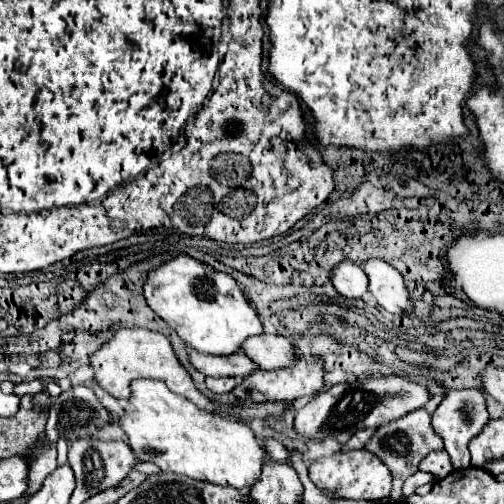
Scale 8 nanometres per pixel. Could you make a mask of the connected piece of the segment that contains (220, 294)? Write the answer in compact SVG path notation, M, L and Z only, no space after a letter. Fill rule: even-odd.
M178 256L152 270L144 284L144 296L148 306L172 326L188 346L204 354L236 354L242 350L246 338L262 334L258 312L252 308L238 282L230 274L218 272L190 256Z

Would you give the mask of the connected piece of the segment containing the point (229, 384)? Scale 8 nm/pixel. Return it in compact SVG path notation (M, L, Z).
M206 378L206 386L216 394L224 394L236 386L236 380L234 378Z

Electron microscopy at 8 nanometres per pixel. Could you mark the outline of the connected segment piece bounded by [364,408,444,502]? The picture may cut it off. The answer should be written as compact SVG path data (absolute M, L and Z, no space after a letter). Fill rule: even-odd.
M420 408L418 412L410 412L410 414L406 414L406 416L398 418L398 420L394 420L394 422L390 422L390 424L380 426L380 428L376 430L376 434L366 442L364 448L366 448L368 452L376 454L376 456L382 460L382 464L386 464L386 466L390 468L392 480L394 480L394 482L392 482L392 484L394 484L394 490L391 491L389 499L398 502L397 500L403 497L402 487L404 480L406 480L408 476L412 476L412 474L418 470L420 462L422 462L430 452L444 450L444 444L442 444L442 440L438 440L438 436L434 434L428 412L426 412L424 408Z

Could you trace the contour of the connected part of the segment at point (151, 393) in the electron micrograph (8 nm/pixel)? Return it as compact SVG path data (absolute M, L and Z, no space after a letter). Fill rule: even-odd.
M134 380L130 388L132 388L132 396L126 402L126 414L124 418L120 418L120 426L130 440L128 442L130 448L142 462L152 462L160 466L164 472L176 472L196 480L204 480L220 486L232 486L232 488L250 488L254 480L258 480L260 470L268 460L268 454L264 450L264 444L256 440L248 424L206 414L184 396L170 392L166 384L162 384L160 380Z

